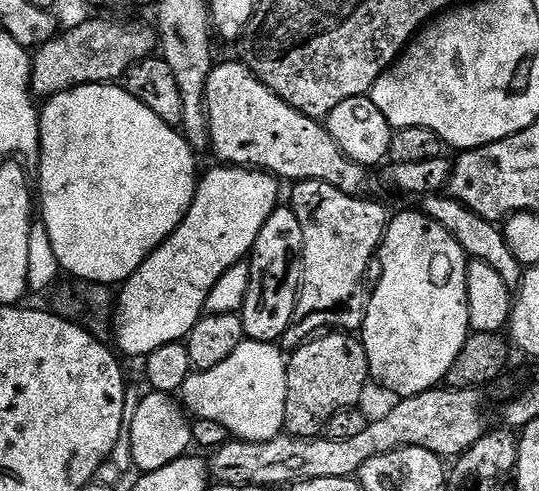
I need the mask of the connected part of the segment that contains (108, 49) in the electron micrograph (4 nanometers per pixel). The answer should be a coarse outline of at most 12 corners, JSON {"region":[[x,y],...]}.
{"region":[[82,21],[33,54],[49,99],[117,82],[159,48],[157,28]]}

